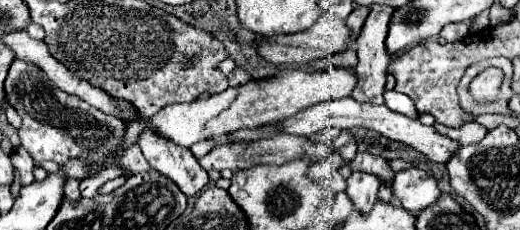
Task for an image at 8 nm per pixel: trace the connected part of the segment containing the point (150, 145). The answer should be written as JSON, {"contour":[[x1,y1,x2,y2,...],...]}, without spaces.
{"contour":[[144,129,140,133,138,145,152,169,172,179,184,195,198,195,206,187,208,173,200,167,190,149,176,145,154,129]]}

